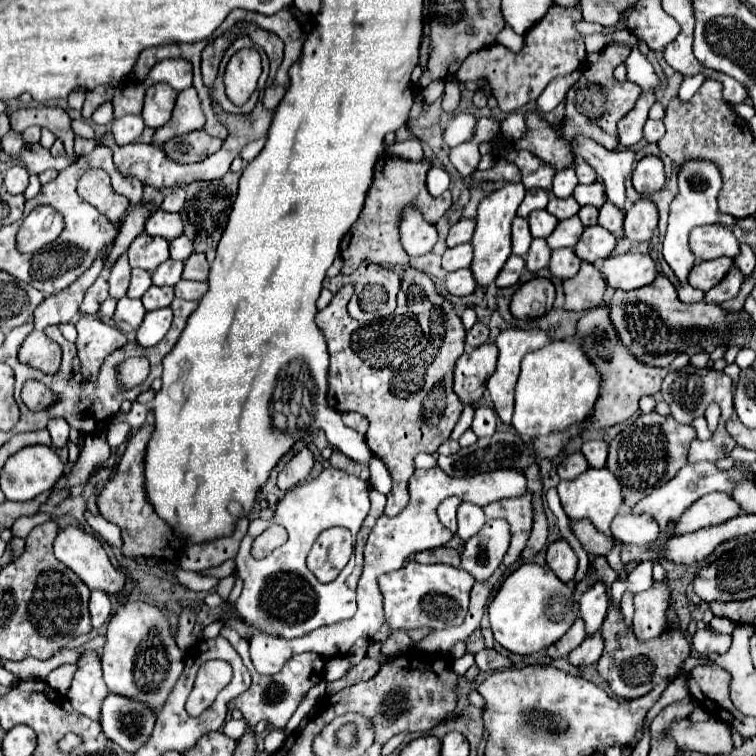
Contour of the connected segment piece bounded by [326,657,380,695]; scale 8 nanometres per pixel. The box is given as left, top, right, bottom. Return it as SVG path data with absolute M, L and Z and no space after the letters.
M364 657L364 659L362 659L358 665L354 665L342 679L328 683L326 693L328 693L328 695L330 695L330 693L338 693L338 691L342 691L344 687L356 685L356 683L360 683L360 681L368 681L368 679L372 679L372 677L376 675L378 669L380 669L380 663L378 663L376 659Z

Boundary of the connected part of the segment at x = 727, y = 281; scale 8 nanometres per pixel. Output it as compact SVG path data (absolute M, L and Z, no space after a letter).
M732 265L730 271L726 273L726 277L724 277L716 287L712 287L712 289L706 293L704 301L706 301L706 303L722 303L722 301L732 299L732 297L738 293L742 281L744 281L742 271L740 271L736 265Z

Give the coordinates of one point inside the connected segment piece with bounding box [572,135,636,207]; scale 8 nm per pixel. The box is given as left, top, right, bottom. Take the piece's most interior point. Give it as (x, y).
(613, 167)

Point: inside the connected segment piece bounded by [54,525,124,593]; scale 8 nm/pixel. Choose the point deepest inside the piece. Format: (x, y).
(83, 553)

